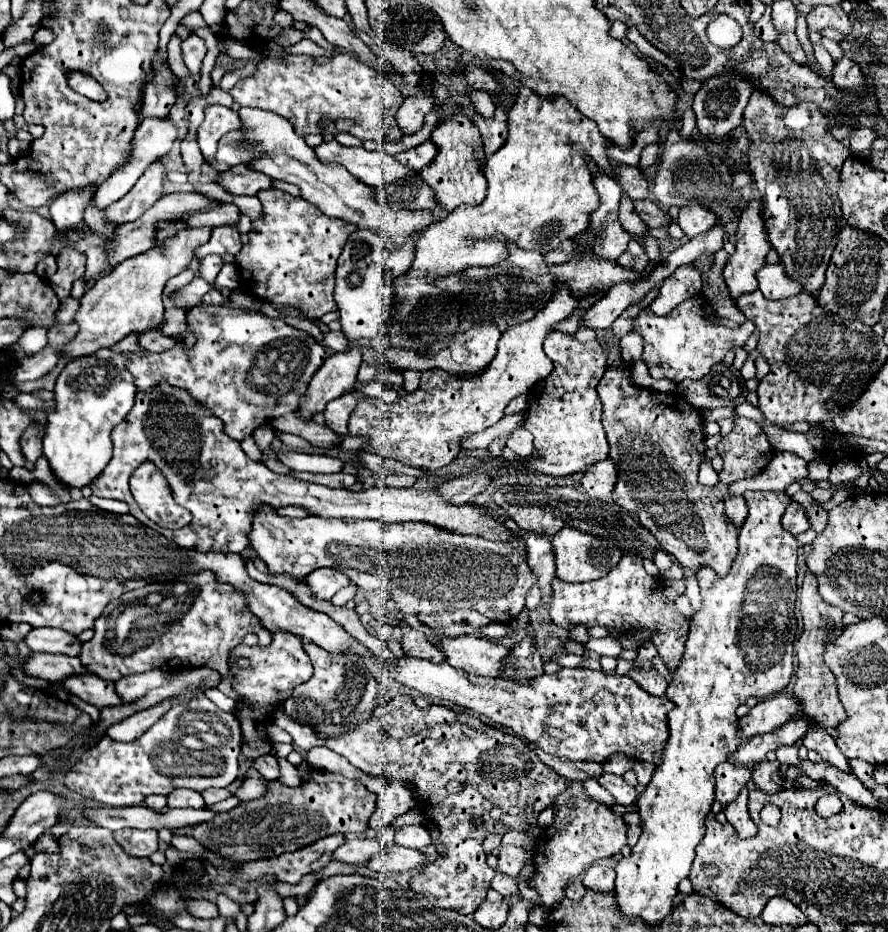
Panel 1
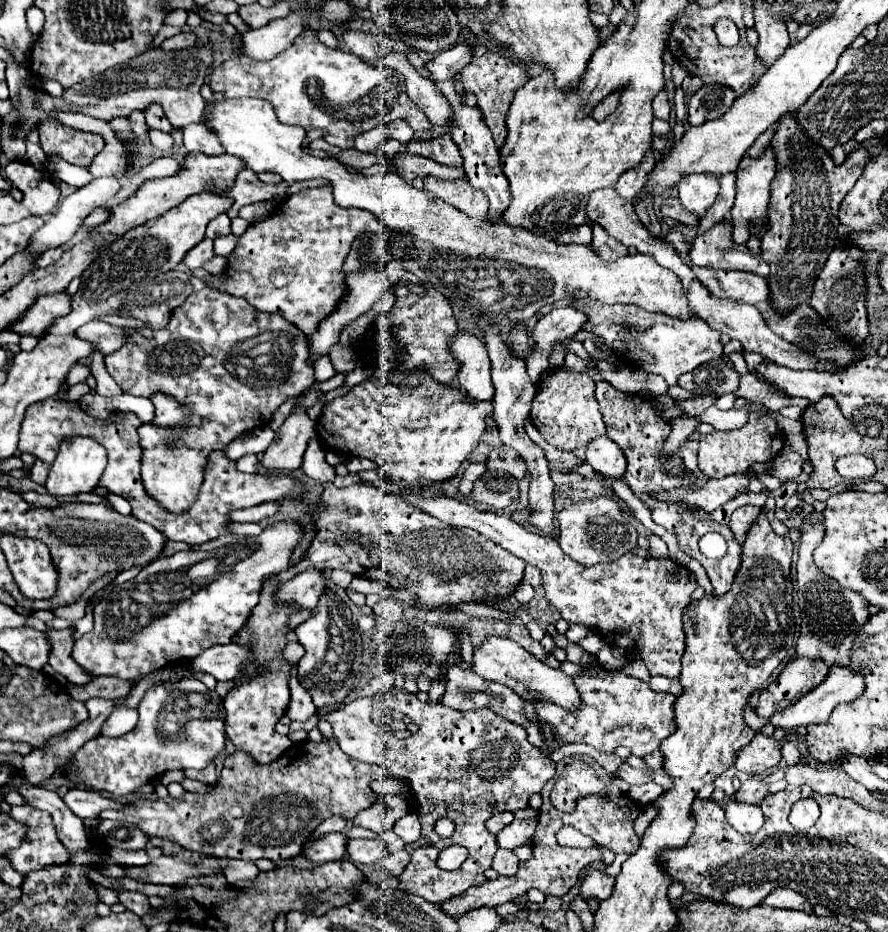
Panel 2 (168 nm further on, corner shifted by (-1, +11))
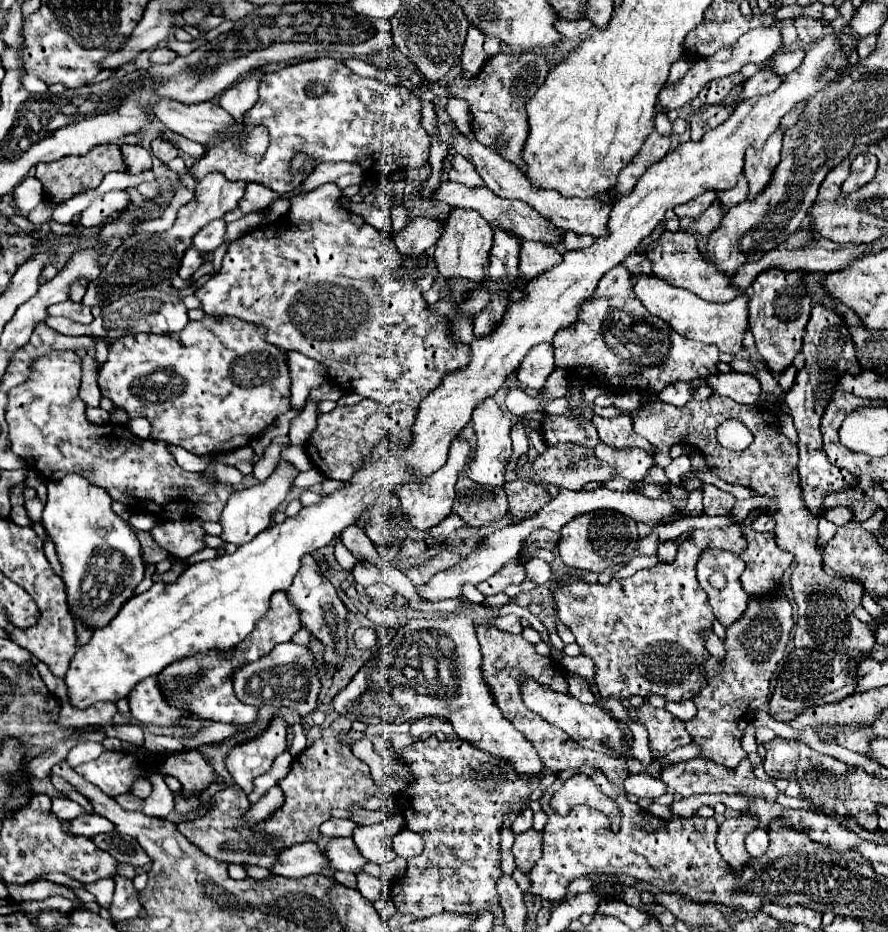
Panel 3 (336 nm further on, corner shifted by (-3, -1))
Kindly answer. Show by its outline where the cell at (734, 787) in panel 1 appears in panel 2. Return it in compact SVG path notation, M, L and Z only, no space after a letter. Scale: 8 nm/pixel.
M758 733L740 753L736 753L734 769L748 771L748 773L764 773L772 765L780 763L780 743L774 739L768 739L766 735Z

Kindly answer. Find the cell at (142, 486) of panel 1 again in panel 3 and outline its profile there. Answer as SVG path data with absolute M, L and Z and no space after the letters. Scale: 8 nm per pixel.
M206 315L202 321L190 321L178 333L138 333L120 337L112 343L108 361L98 371L98 385L102 395L118 409L124 409L130 419L146 417L152 425L150 437L154 441L176 443L200 457L250 445L278 415L288 411L290 403L290 375L284 351L264 341L262 327L236 317L222 317L222 321L216 321Z

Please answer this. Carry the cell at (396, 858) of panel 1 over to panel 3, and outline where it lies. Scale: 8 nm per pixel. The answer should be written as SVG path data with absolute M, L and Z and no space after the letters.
M348 837L330 839L324 853L330 861L330 867L336 871L344 871L344 873L358 873L362 865L366 863L366 859L362 859L360 851L356 849L354 841Z

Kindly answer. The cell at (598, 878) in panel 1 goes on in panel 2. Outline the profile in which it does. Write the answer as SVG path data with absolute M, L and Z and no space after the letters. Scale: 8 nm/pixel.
M590 867L582 879L582 887L580 887L580 895L584 899L588 899L590 895L596 897L596 899L606 899L610 893L612 893L612 887L614 887L614 881L608 873L600 871L600 869L594 869Z

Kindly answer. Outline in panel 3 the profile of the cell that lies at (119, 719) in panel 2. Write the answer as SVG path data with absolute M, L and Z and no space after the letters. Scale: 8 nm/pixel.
M90 741L88 743L78 743L76 747L70 749L70 753L66 757L66 763L70 767L78 767L82 763L88 763L88 761L96 759L102 751L104 751L102 743L90 743Z

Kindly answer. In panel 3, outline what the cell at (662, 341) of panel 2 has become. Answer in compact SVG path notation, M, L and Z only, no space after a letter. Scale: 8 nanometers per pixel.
M622 265L602 277L594 297L582 305L578 321L554 337L554 367L576 373L592 385L606 381L612 389L634 387L644 393L660 393L670 381L692 381L716 373L718 347L686 339L660 317L646 313L630 293L630 283L630 273Z

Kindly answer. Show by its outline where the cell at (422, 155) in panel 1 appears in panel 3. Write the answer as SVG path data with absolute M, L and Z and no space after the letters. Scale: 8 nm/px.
M456 155L452 161L450 181L466 185L466 187L482 187L484 185L484 181L478 175L478 171L474 169L474 165L470 161L466 161L462 155Z

